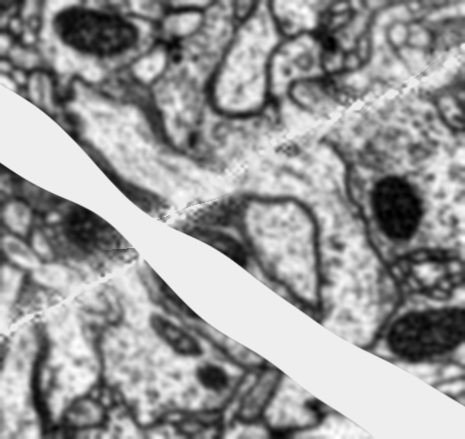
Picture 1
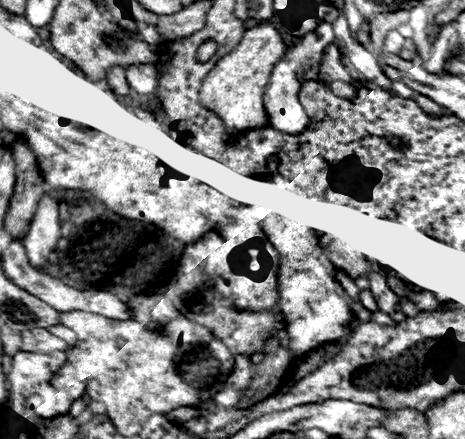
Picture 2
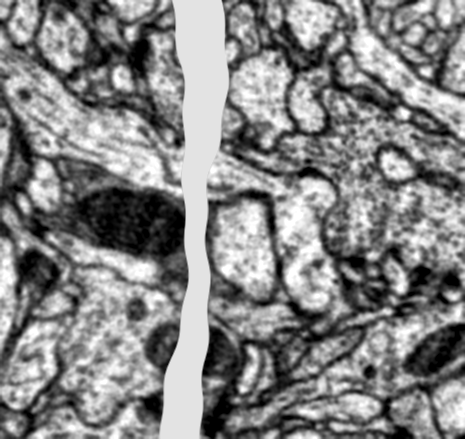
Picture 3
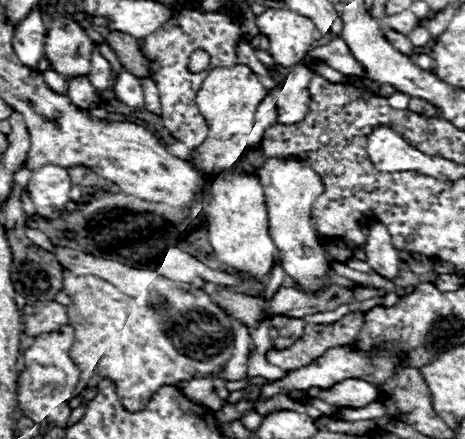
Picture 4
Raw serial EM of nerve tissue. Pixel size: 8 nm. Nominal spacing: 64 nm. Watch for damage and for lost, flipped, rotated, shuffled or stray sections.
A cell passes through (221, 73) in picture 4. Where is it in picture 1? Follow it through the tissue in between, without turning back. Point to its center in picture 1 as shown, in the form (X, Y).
(241, 84)

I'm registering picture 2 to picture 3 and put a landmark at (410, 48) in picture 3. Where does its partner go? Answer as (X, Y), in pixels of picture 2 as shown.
(385, 53)

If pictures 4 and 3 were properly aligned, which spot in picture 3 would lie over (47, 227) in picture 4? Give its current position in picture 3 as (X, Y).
(44, 215)

